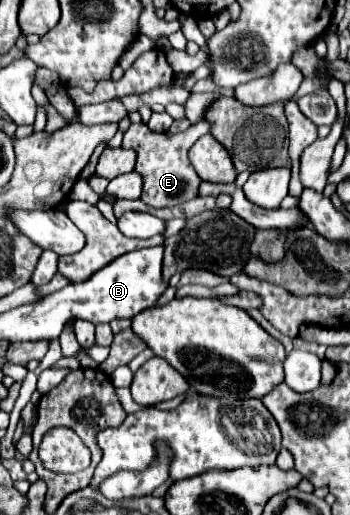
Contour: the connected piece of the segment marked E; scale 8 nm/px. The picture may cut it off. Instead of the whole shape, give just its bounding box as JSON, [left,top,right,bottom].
[124,120,210,208]

